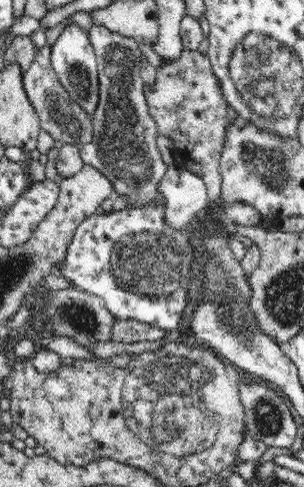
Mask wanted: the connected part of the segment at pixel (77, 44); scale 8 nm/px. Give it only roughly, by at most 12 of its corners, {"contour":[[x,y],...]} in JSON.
{"contour":[[64,26],[51,65],[71,99],[92,115],[99,67],[88,31]]}

